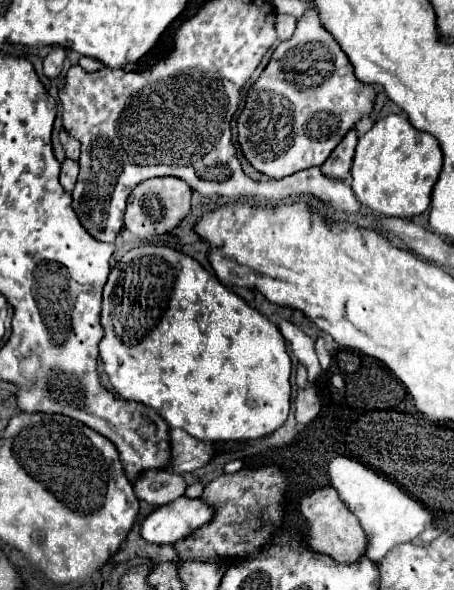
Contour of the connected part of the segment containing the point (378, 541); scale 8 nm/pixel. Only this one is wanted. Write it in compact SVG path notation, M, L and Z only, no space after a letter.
M348 456L332 458L328 466L328 474L330 474L330 482L336 488L340 500L358 518L362 530L366 532L366 538L368 538L366 556L372 562L380 562L396 544L414 540L432 520L428 510L420 502L410 498L400 486L392 484L390 480L366 468L354 458L348 458Z

